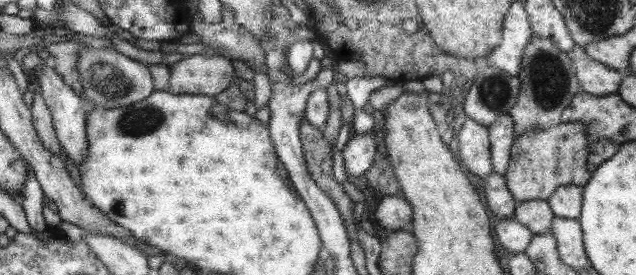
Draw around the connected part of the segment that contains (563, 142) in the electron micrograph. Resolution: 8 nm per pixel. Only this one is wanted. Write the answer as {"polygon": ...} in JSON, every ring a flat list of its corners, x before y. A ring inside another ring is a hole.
{"polygon":[[579,121,560,123,548,129,532,129,524,135,518,135,513,145,509,170,504,175,509,192,521,203,547,201,561,186,584,187,592,177,588,164,590,147,588,132]]}

